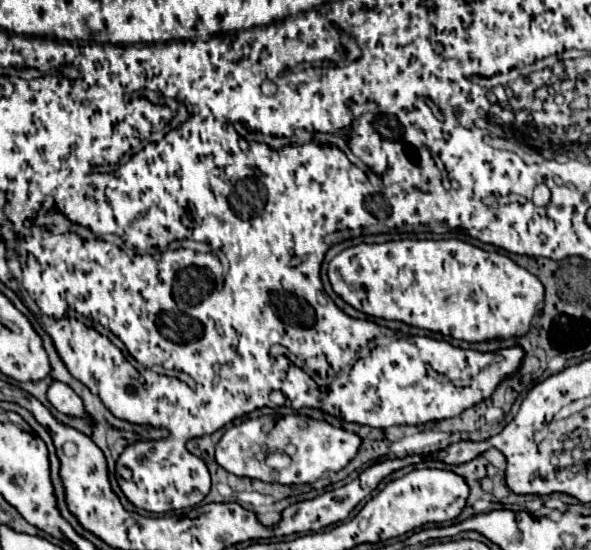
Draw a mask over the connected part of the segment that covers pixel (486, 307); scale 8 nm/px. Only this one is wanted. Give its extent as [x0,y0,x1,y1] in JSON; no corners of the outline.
[328,240,544,342]

